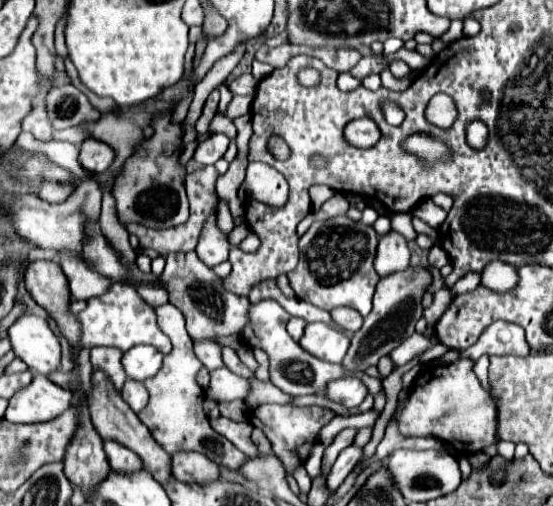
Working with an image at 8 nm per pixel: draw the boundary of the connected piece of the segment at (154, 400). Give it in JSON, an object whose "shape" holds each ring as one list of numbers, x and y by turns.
{"shape":[[173,304,157,306,155,314,157,314,157,324,169,336,173,350,163,358,161,370,153,378,143,382,149,392,149,404,137,414,139,420,149,428,153,440,165,452,175,454,181,450,187,450,187,452,193,450,193,452,205,454,209,460,213,460,219,466,225,466,229,470,239,470,245,464,247,456,241,450,237,450,231,442,227,442,227,438,217,434,209,426,209,418,203,412,205,394,203,394,203,388,197,386,195,382,195,376,203,368,203,364,193,352,193,342,185,330,183,314]]}

